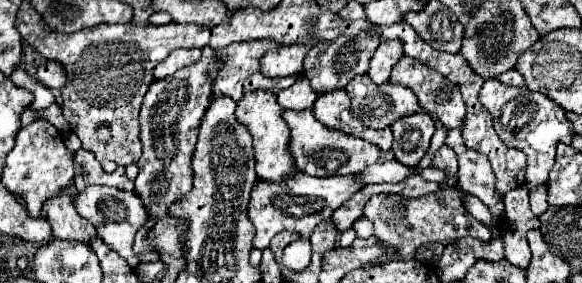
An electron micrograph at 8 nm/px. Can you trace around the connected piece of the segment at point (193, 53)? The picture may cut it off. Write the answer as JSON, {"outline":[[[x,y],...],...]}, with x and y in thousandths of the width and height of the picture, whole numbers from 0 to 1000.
{"outline":[[[342,170],[297,177],[297,184],[287,198],[287,212],[280,212],[277,226],[266,233],[263,269],[266,269],[270,283],[273,283],[273,276],[284,276],[284,269],[294,269],[294,261],[301,261],[308,240],[325,233],[325,226],[335,226],[342,205],[345,205],[345,177],[342,177]]]}

